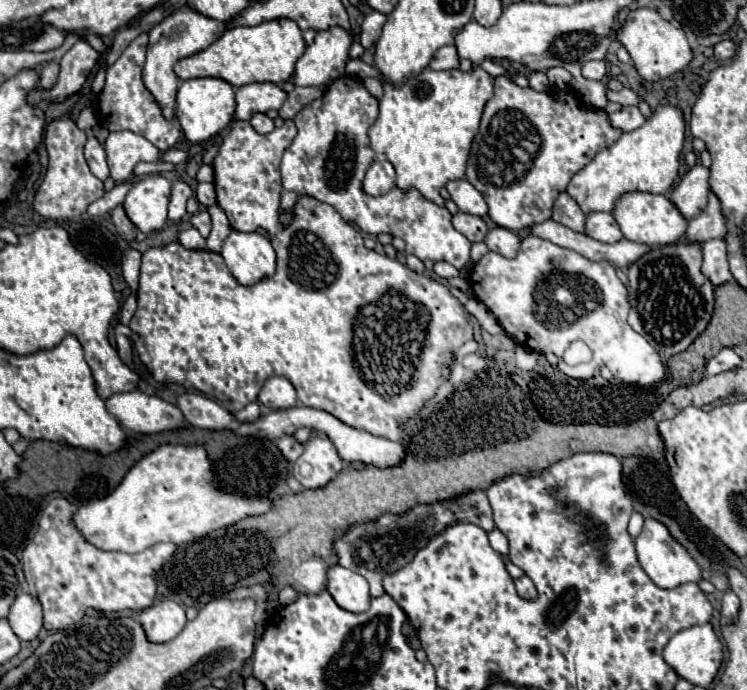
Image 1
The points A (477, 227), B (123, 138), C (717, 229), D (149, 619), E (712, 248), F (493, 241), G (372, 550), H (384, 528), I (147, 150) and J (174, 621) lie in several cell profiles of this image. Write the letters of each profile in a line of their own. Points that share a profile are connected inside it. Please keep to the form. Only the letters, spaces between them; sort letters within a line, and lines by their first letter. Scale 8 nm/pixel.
A
B I
C
D J
E
F
G H

